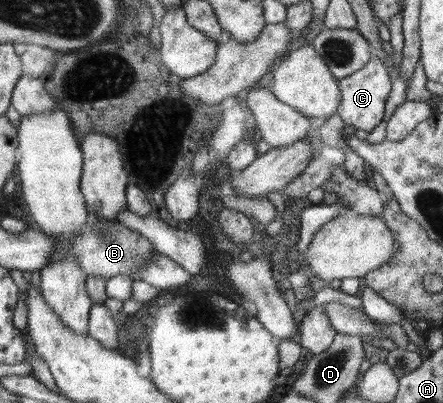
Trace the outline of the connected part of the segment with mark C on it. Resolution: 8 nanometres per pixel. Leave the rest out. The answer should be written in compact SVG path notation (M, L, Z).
M371 56L370 61L362 69L339 80L338 87L341 91L341 102L338 106L337 114L342 119L344 125L370 133L382 122L384 105L391 90L388 73L387 67L376 56Z

